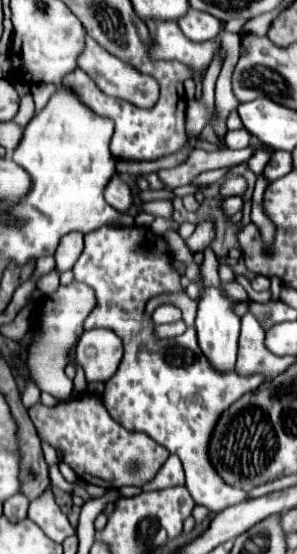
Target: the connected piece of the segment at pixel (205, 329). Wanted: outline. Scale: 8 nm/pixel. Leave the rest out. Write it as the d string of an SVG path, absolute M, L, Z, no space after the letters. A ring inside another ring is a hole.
M223 283L223 291L215 289L215 287L205 287L203 297L199 299L199 311L197 311L197 321L195 321L195 329L197 329L197 341L199 347L203 351L203 355L207 355L207 361L219 369L219 371L231 371L235 367L235 357L237 357L237 339L239 339L239 317L231 311L231 307L237 301L247 299L247 291L239 285L239 283ZM223 291L229 293L229 299L223 297Z

